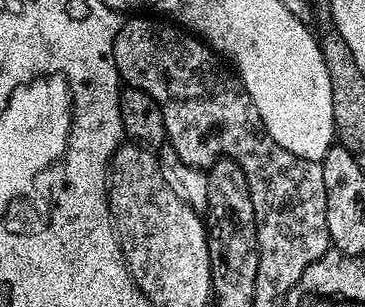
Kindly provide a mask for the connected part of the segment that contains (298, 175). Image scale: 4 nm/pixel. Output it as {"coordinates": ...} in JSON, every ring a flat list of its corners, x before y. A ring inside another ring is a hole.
{"coordinates":[[155,16,128,18,131,19,120,25,113,44,120,79,151,95,163,117,166,141,185,165,210,168,222,156,232,158,243,169,249,184,249,196,253,200,255,226,263,226,263,230,267,230,267,234,263,234,263,254,283,254,283,258,279,258,279,262,283,262,283,286,293,289,305,268,332,249,323,163,293,156,293,152,281,148,281,144,269,136,249,92,206,42,186,29]]}

